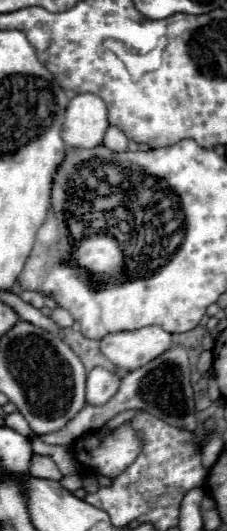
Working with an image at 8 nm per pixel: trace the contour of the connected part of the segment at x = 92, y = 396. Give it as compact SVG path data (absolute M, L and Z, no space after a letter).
M94 368L88 372L86 382L86 400L92 406L104 406L118 390L120 376L114 372L108 372L104 368Z

